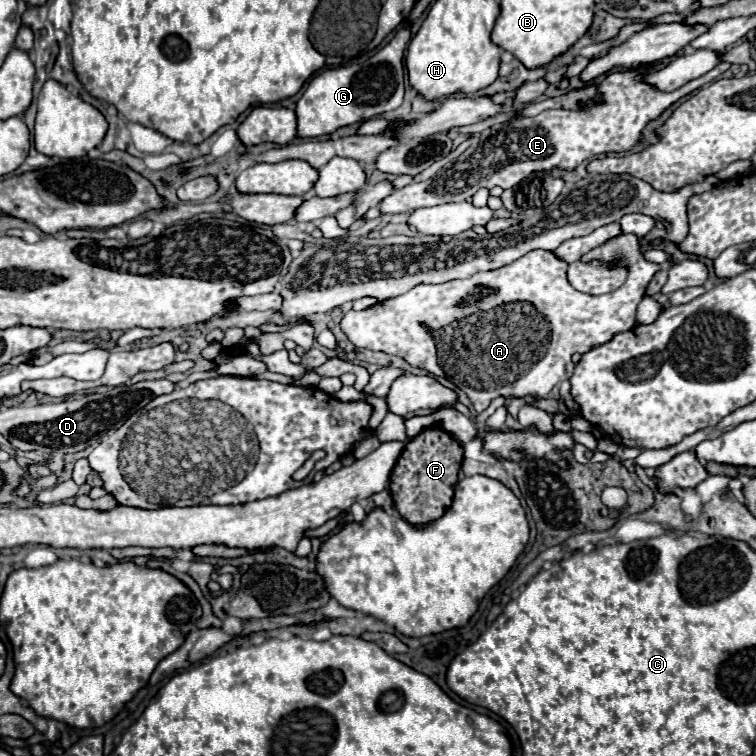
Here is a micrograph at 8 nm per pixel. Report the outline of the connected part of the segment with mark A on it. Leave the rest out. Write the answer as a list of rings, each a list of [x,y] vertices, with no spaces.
[[[618,234],[606,240],[602,246],[586,252],[582,262],[590,260],[616,260],[620,258],[628,266],[628,278],[622,288],[592,296],[574,290],[566,278],[568,262],[554,256],[548,250],[532,250],[516,262],[502,266],[498,270],[478,272],[466,280],[450,280],[442,284],[418,284],[402,296],[382,300],[362,312],[348,310],[340,328],[348,340],[358,348],[380,350],[404,358],[408,364],[428,370],[432,376],[450,378],[466,396],[470,398],[476,412],[488,408],[488,404],[498,398],[524,398],[536,396],[544,398],[554,386],[572,376],[572,354],[588,352],[594,346],[608,342],[616,332],[630,330],[636,322],[636,308],[646,294],[646,286],[660,264],[652,264],[642,256],[640,242],[634,234]]]

